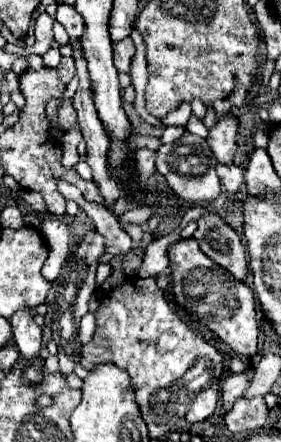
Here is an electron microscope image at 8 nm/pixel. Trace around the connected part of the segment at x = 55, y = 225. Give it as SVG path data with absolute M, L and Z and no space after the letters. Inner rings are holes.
M54 215L40 217L40 231L44 233L46 245L50 249L50 255L42 267L42 273L50 281L54 281L60 273L60 267L70 255L70 231L68 231L68 225Z

